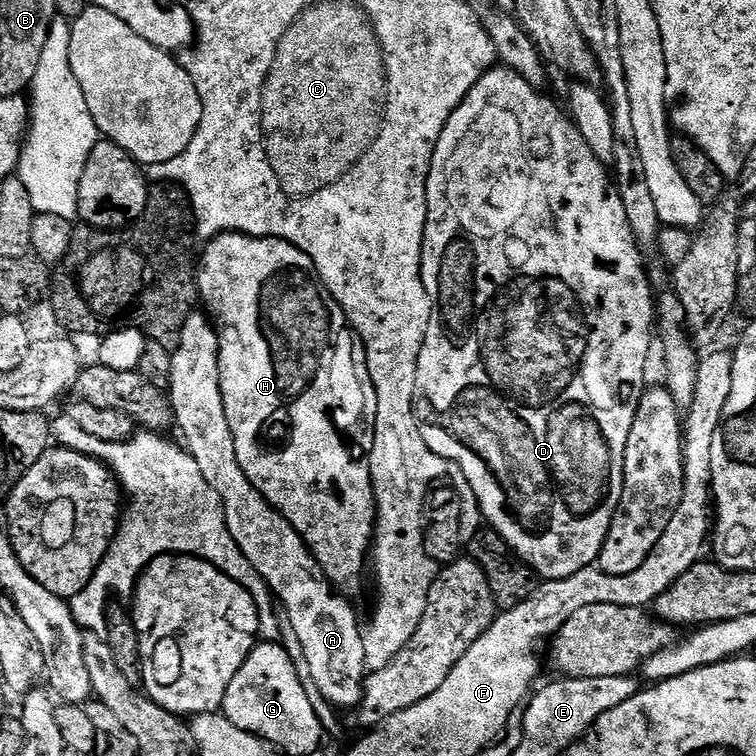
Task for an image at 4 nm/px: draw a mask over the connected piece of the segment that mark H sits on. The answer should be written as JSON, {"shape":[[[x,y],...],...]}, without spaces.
{"shape":[[[221,232],[220,235],[211,237],[207,241],[208,244],[204,248],[204,257],[199,257],[198,260],[198,296],[208,309],[206,309],[207,315],[210,317],[211,323],[214,325],[214,331],[218,341],[218,347],[220,350],[220,389],[222,390],[222,402],[224,403],[224,409],[226,410],[226,422],[230,426],[230,434],[234,438],[234,450],[236,451],[236,457],[238,458],[238,466],[242,466],[242,470],[246,474],[246,478],[251,482],[255,488],[264,496],[264,499],[290,522],[290,526],[294,526],[294,530],[300,537],[303,538],[304,544],[310,551],[312,551],[312,557],[318,562],[318,566],[323,570],[324,577],[328,579],[329,584],[335,586],[337,589],[344,590],[347,584],[352,584],[360,575],[364,572],[364,564],[369,563],[370,549],[374,543],[374,533],[376,531],[376,495],[372,489],[372,475],[370,474],[370,466],[368,464],[368,457],[371,454],[372,443],[375,438],[375,420],[376,411],[378,410],[378,398],[376,397],[376,391],[374,390],[374,382],[367,375],[362,375],[356,369],[356,356],[358,360],[358,352],[352,349],[352,340],[354,344],[354,336],[351,331],[348,332],[336,332],[336,328],[332,325],[332,320],[328,317],[328,308],[324,305],[325,297],[322,295],[321,289],[317,287],[313,280],[313,266],[312,259],[307,256],[302,250],[298,250],[293,244],[287,244],[284,240],[279,240],[273,236],[244,236],[240,232]]]}

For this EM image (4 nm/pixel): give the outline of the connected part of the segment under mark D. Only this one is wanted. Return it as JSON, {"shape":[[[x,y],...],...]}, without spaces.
{"shape":[[[493,66],[488,73],[477,82],[472,89],[464,95],[464,101],[450,114],[446,126],[436,143],[436,149],[430,162],[428,171],[428,221],[424,227],[424,245],[420,248],[420,280],[424,283],[424,289],[432,300],[432,317],[426,330],[426,338],[422,342],[422,350],[418,354],[418,374],[416,375],[416,393],[412,407],[416,413],[416,426],[419,439],[426,442],[426,446],[436,455],[440,455],[448,464],[457,464],[461,472],[470,482],[470,490],[480,503],[483,519],[499,534],[501,538],[512,548],[512,551],[520,557],[524,563],[531,566],[537,577],[545,581],[570,578],[583,568],[593,567],[600,559],[600,551],[606,542],[606,534],[612,525],[614,514],[618,510],[618,502],[622,498],[624,489],[624,459],[626,458],[626,442],[630,438],[630,426],[634,426],[634,414],[638,414],[638,402],[644,397],[646,383],[644,375],[648,372],[648,351],[654,346],[654,291],[650,283],[649,273],[644,272],[644,260],[641,249],[638,247],[634,234],[630,230],[630,222],[626,222],[626,210],[622,210],[622,198],[616,191],[616,185],[609,169],[586,146],[586,138],[577,130],[575,124],[566,115],[565,109],[560,108],[548,96],[540,93],[541,89],[535,84],[526,82],[512,68]]]}

